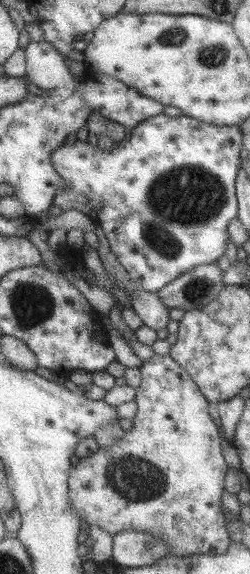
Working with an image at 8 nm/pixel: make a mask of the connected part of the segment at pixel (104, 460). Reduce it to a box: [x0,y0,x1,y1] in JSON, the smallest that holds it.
[68,354,229,556]

